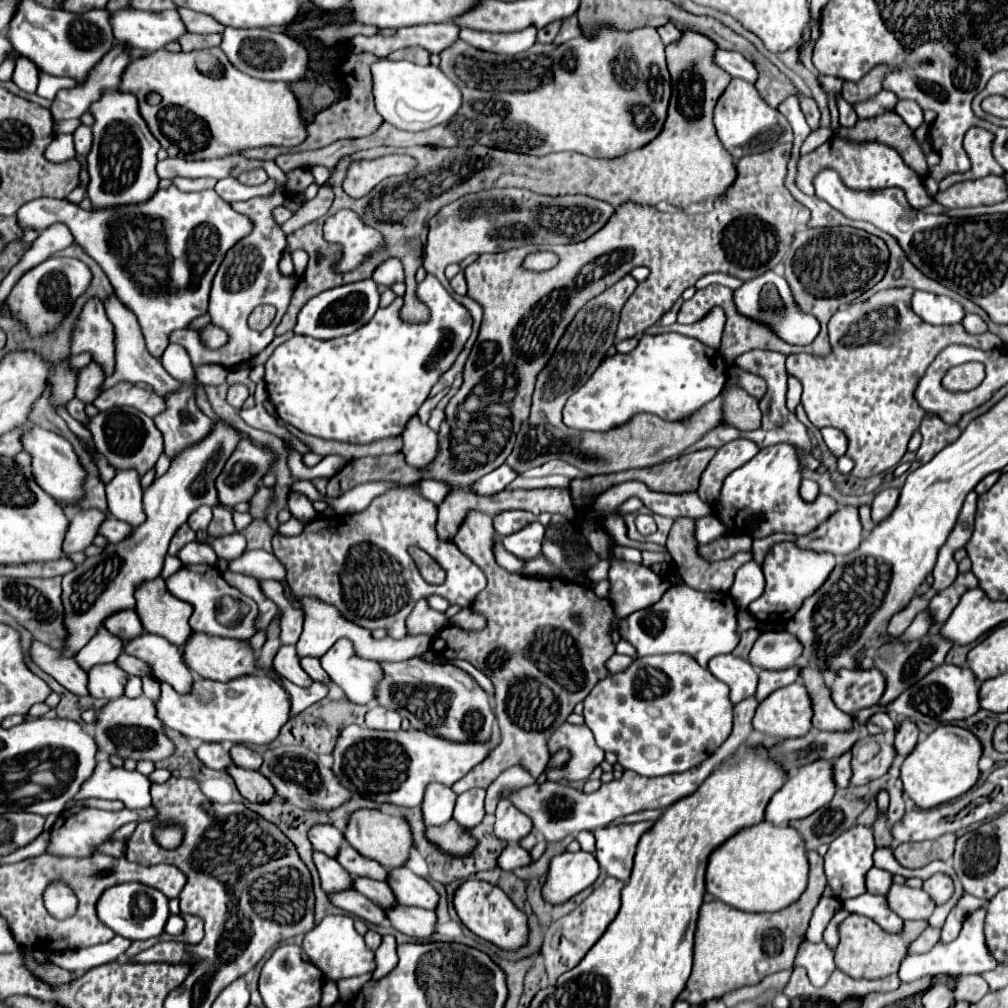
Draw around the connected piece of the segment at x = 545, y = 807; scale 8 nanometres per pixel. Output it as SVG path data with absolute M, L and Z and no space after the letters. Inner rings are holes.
M746 698L744 702L734 706L734 726L732 732L728 736L728 740L712 754L708 756L704 762L700 762L698 766L694 766L692 770L680 772L680 774L666 774L666 776L640 776L632 770L624 770L620 780L612 780L608 784L602 784L596 792L586 794L582 790L576 790L568 784L560 784L560 782L534 782L532 786L520 788L520 790L512 790L512 792L504 792L502 798L510 800L518 810L522 810L526 816L532 818L534 828L548 840L548 842L560 842L570 834L578 834L582 830L596 830L596 828L604 828L610 822L614 822L616 818L640 812L640 810L650 810L650 808L670 808L674 802L678 802L680 798L690 796L692 792L696 792L700 788L700 784L722 764L726 762L730 756L736 754L736 750L740 750L746 742L752 728L752 718L756 712L756 698Z

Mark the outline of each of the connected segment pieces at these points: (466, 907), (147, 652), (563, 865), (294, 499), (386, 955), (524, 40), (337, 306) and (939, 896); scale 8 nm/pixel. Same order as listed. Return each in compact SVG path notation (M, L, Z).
M466 880L454 896L454 906L468 930L472 930L482 940L492 942L502 950L520 950L528 944L528 916L514 906L514 902L498 888L480 880Z
M144 632L140 638L130 640L124 652L146 662L150 666L150 676L158 682L170 684L178 694L192 692L196 678L192 670L184 664L182 650L178 646L172 646L172 642Z
M564 852L550 862L548 880L544 884L544 898L552 904L562 904L584 888L592 886L600 876L600 864L588 852Z
M288 494L288 508L292 516L302 524L310 524L316 518L316 510L312 508L312 502L304 494Z
M384 936L382 938L382 944L380 948L376 950L376 970L374 970L374 980L386 976L398 962L398 956L396 956L396 940L394 936Z
M530 26L522 31L493 33L463 28L460 38L480 50L496 52L496 54L520 54L534 46L536 42L537 29Z
M364 278L364 280L352 282L352 284L344 284L344 286L326 290L324 294L318 294L316 298L312 298L304 304L304 308L298 314L298 324L296 324L294 332L302 334L302 336L312 336L318 340L332 340L338 336L352 334L354 330L358 330L360 326L370 322L370 318L378 310L378 300L380 300L380 294L378 294L376 282L372 282L372 278Z
M934 874L930 876L928 880L924 880L924 890L930 894L930 898L936 902L936 904L944 904L952 898L954 894L954 882L948 874Z

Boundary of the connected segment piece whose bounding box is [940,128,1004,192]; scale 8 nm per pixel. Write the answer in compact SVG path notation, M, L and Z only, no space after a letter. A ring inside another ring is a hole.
M972 128L964 138L964 148L972 160L972 168L964 174L952 174L940 182L940 192L948 190L950 186L966 180L978 180L988 174L1004 174L1004 170L994 162L990 146L992 146L992 134L982 128Z

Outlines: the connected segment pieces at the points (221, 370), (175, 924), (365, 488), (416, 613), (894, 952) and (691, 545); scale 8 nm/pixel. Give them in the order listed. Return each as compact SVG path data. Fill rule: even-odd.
M208 364L208 366L198 366L196 368L196 378L200 384L224 384L228 376L228 370L224 366L216 366L216 364Z
M170 916L166 922L166 932L172 936L178 936L184 932L184 918L182 916Z
M378 482L378 484L360 484L348 492L344 492L340 498L336 500L330 500L324 496L324 500L336 510L336 514L352 514L352 512L360 512L364 510L372 498L380 496L382 492L390 490L390 488L398 488L398 484L390 484L390 482Z
M420 600L412 614L406 620L408 626L408 634L428 634L428 636L436 636L444 626L448 626L448 618L442 612L436 612L432 608L428 608L426 600Z
M855 915L853 918L858 920L844 920L839 925L839 944L838 956L836 956L836 966L846 972L852 978L866 978L866 980L874 980L874 978L884 978L890 976L894 972L898 972L900 962L904 960L910 944L922 934L922 930L928 926L928 922L920 922L920 920L906 920L906 926L900 934L890 934L886 930L882 930L874 920L866 918L866 916Z
M678 518L678 520L674 520L674 526L672 526L672 530L670 530L670 540L668 540L668 550L670 550L670 556L672 556L672 560L676 562L676 566L680 568L678 572L680 572L680 576L682 576L682 580L690 586L690 588L694 588L694 590L702 590L702 592L726 592L730 586L732 586L732 582L734 582L734 574L736 574L736 570L742 566L742 564L746 564L746 562L750 562L752 560L752 550L748 550L748 552L738 552L738 554L734 554L732 558L728 558L728 560L724 560L724 562L708 562L708 560L704 560L702 556L700 556L700 552L698 552L698 540L696 540L696 520L694 518Z

